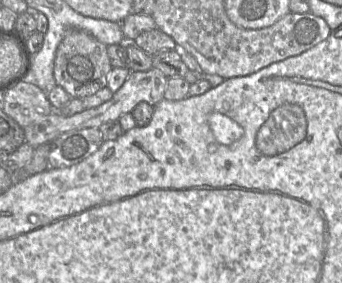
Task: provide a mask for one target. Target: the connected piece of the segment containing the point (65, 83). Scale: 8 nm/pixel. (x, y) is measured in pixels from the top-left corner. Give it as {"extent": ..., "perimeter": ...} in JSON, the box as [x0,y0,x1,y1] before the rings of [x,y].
{"extent":[53,30,111,99],"perimeter":[[[66,30],[54,59],[53,75],[56,85],[62,87],[71,98],[83,99],[107,86],[107,76],[111,69],[107,45],[84,30]]]}

